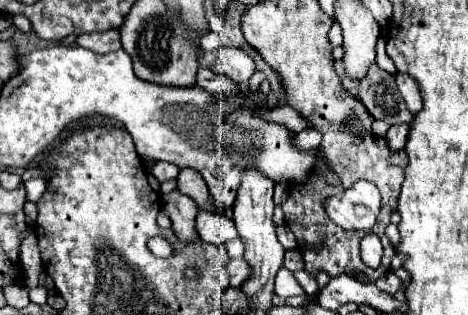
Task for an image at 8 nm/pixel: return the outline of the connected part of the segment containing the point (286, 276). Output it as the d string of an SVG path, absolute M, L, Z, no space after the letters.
M285 267L279 269L277 273L277 279L275 279L275 293L285 299L285 297L293 297L293 295L299 295L299 297L305 297L307 293L303 291L303 287L297 283L297 279L293 277L291 271L287 271Z

